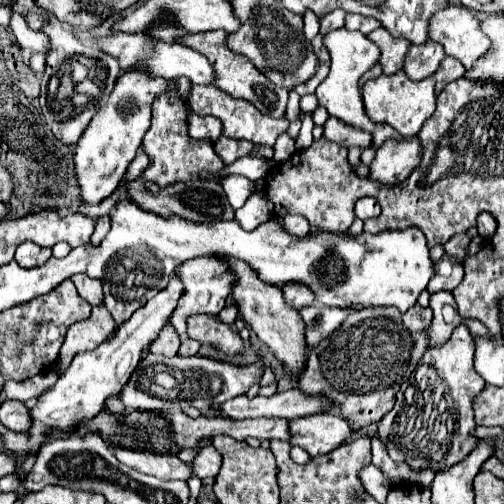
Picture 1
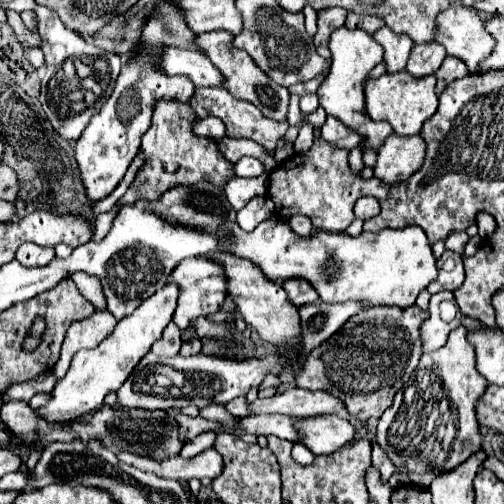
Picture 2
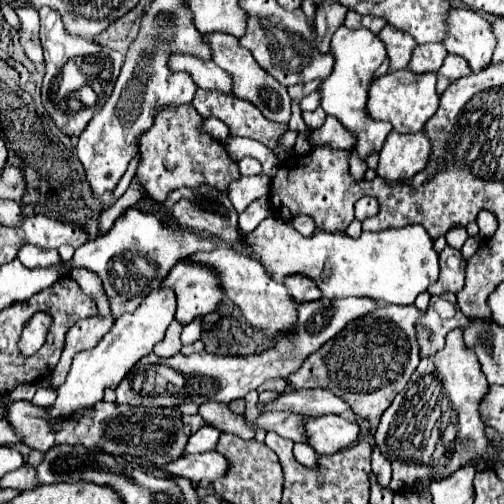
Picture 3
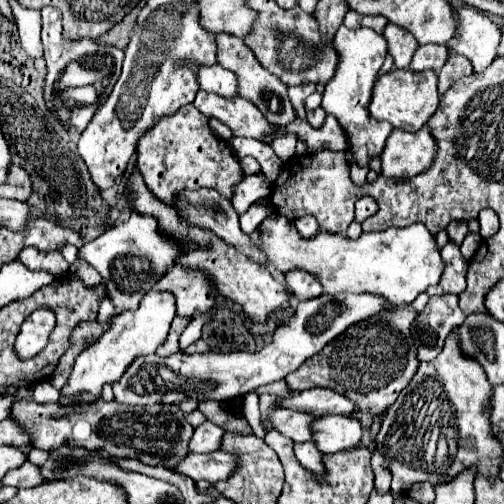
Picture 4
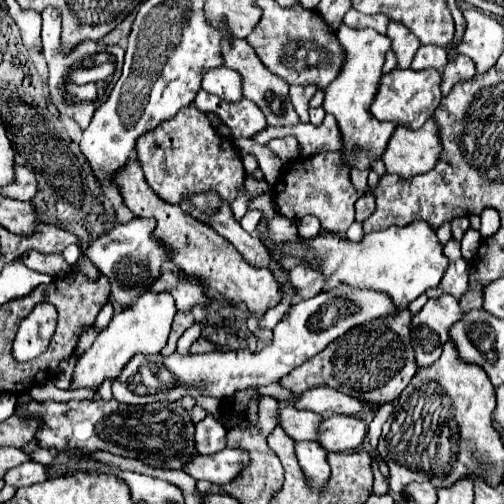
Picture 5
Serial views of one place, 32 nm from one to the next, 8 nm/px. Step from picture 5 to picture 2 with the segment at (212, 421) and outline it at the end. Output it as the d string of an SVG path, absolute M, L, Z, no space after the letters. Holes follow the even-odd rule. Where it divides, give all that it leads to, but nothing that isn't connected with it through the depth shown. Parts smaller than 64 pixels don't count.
M208 430L208 432L202 432L202 434L198 434L198 436L194 436L192 442L188 442L188 444L182 448L180 456L182 456L182 458L190 458L190 456L200 454L202 450L212 448L214 442L216 442L216 436L218 436L218 434L216 434L216 432L212 434L210 430Z

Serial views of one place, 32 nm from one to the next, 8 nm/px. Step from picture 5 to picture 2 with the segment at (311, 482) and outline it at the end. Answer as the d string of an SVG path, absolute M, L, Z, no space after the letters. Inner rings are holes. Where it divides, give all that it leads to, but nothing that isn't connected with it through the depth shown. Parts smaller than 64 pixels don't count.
M294 444L294 448L292 448L292 458L298 462L298 464L312 464L314 462L314 454L304 446L304 444Z

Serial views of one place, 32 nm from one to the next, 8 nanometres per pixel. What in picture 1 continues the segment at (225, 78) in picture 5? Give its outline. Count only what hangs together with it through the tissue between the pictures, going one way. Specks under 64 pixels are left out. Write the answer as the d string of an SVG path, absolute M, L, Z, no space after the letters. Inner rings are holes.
M116 34L116 36L108 36L100 40L100 50L118 58L120 68L122 70L130 70L134 66L144 66L152 76L164 76L164 78L176 78L176 76L186 76L190 80L194 80L194 84L214 84L216 80L216 72L212 68L212 64L208 62L206 56L202 56L200 52L180 46L180 44L166 44L166 42L156 42L150 40L144 34Z

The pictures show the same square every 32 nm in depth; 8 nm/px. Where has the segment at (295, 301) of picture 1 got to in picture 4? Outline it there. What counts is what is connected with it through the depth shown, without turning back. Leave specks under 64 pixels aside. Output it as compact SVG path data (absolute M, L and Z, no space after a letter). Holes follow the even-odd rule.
M290 270L286 274L286 286L288 290L298 298L298 300L308 300L308 298L316 298L322 294L322 284L320 280L306 270Z

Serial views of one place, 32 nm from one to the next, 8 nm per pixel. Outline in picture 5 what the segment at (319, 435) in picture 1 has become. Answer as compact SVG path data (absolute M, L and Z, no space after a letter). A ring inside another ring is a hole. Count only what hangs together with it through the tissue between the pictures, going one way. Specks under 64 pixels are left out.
M332 416L320 426L320 444L328 452L358 450L368 434L368 424L358 416Z

